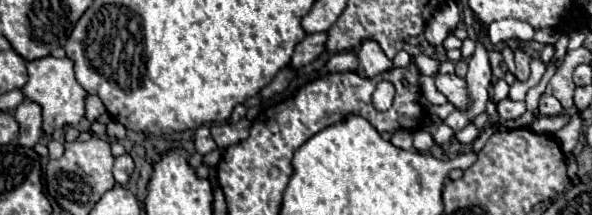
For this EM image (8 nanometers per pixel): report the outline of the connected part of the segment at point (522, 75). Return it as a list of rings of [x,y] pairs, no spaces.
[[[516,50],[516,80],[528,80],[530,76],[530,56],[522,50]]]

